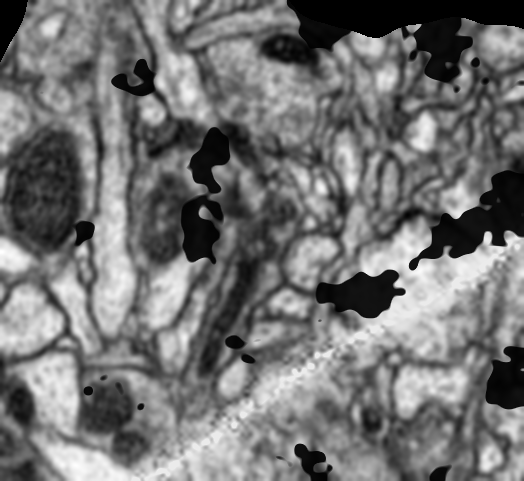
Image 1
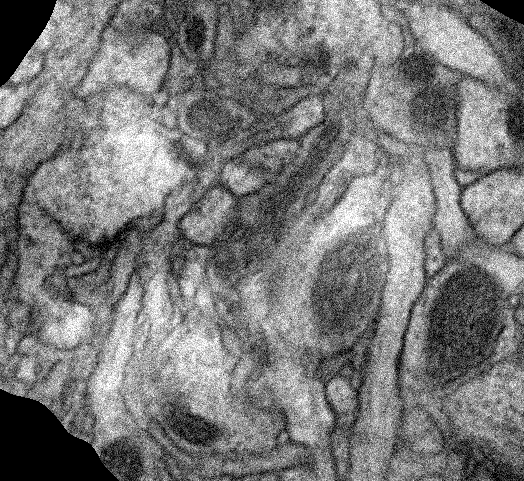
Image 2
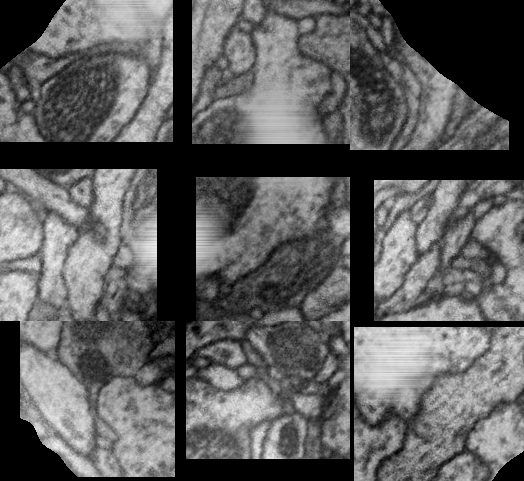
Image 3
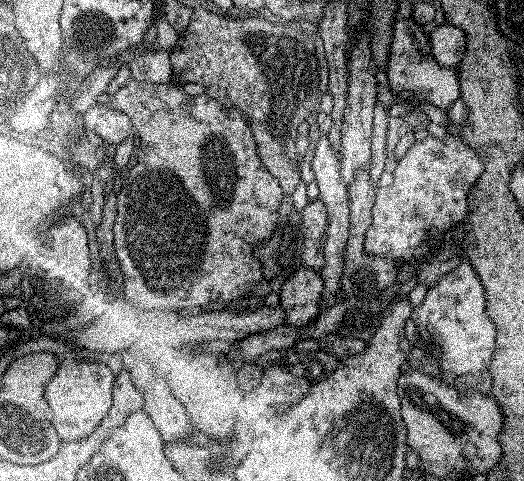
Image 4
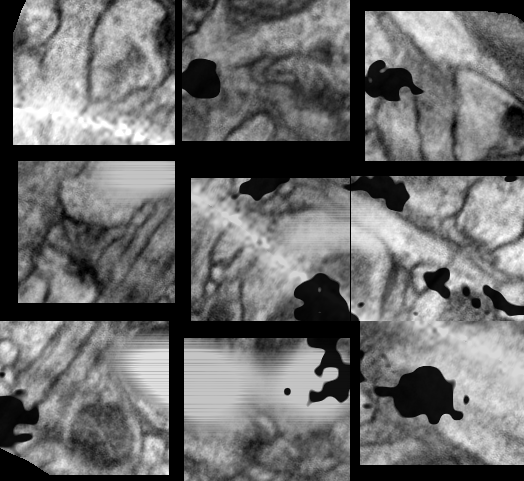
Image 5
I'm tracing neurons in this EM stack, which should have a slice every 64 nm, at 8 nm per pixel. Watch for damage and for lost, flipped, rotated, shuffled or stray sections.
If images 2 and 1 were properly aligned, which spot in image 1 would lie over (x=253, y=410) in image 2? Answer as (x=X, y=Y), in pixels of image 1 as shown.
(x=235, y=77)

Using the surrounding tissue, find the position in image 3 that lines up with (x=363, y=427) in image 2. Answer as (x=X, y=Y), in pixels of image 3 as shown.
(x=224, y=19)

